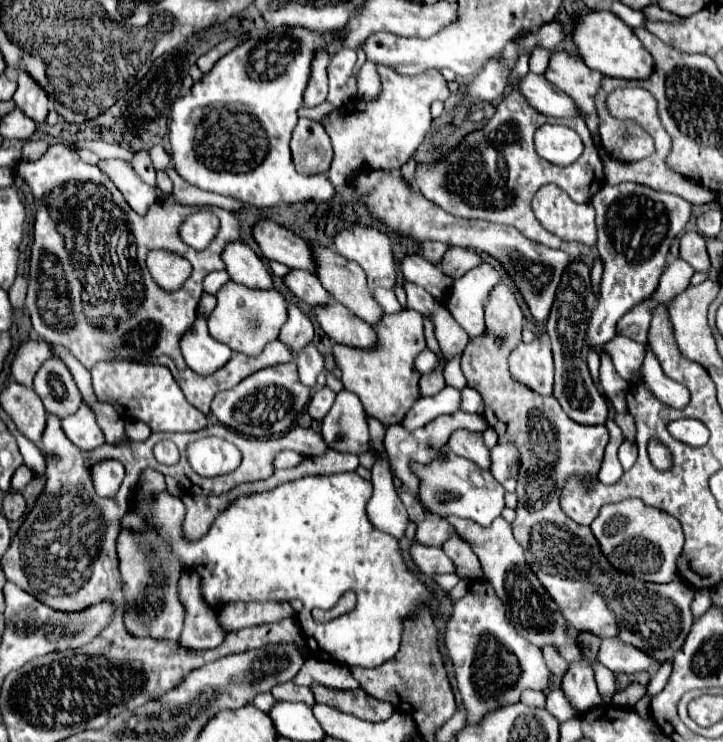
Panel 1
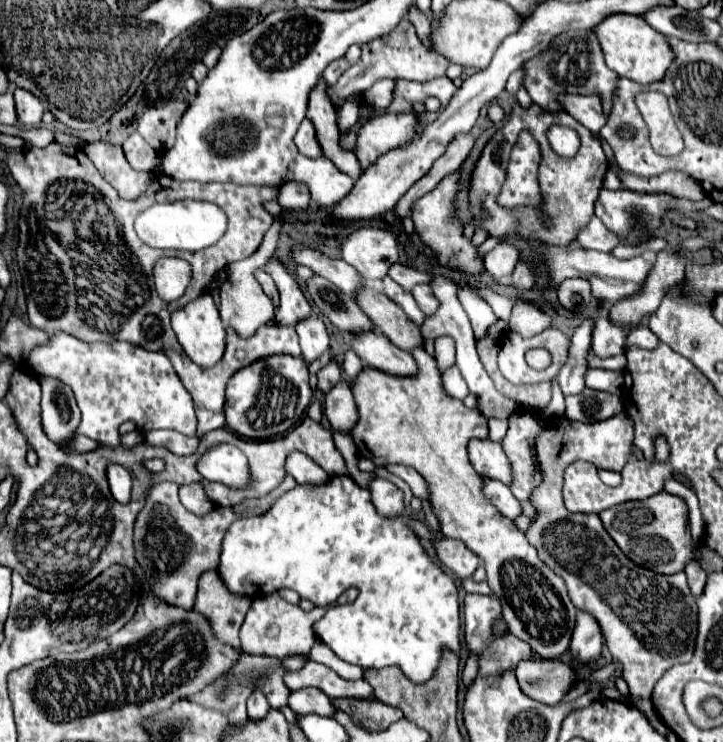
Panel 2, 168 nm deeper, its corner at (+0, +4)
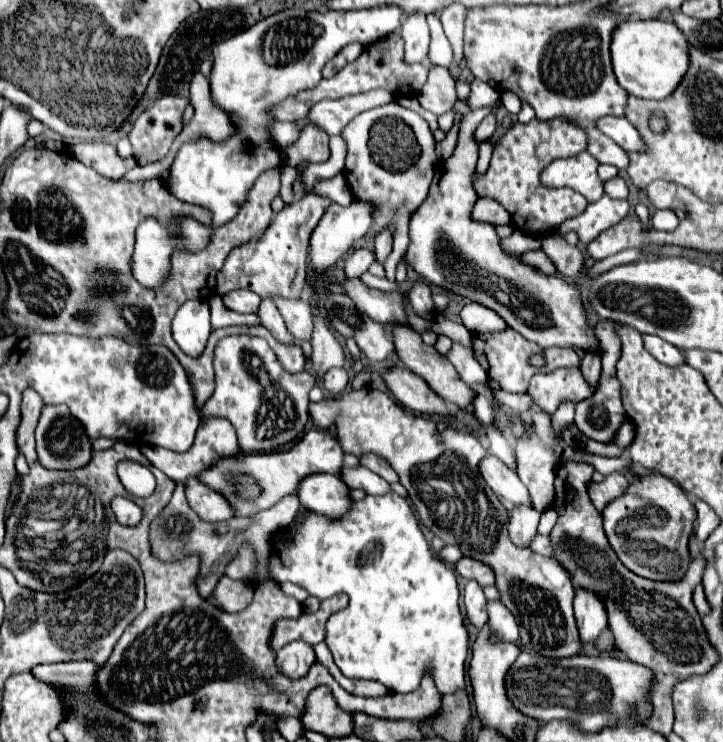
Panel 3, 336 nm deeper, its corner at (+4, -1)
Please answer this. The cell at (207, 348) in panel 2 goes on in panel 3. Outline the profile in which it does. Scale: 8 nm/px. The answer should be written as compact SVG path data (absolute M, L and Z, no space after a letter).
M187 300L173 318L173 340L187 356L201 356L211 334L209 304L205 300Z

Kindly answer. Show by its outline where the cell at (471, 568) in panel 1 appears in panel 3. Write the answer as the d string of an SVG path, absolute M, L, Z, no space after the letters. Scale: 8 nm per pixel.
M361 456L359 460L361 460L361 464L363 464L365 468L369 468L369 470L375 472L375 474L379 474L379 476L381 476L383 480L387 480L389 484L399 482L397 472L387 464L387 460L383 460L383 458L379 458L379 456Z

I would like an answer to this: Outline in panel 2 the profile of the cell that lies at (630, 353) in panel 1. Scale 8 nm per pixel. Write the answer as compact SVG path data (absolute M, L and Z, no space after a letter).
M641 325L641 327L635 327L627 335L627 345L639 345L643 349L655 349L659 345L659 339L653 335L653 331L649 331L647 325Z

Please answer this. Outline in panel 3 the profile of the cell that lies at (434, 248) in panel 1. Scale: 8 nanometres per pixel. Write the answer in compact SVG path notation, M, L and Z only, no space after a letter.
M480 197L473 207L472 218L497 225L508 225L511 223L510 214L493 198Z

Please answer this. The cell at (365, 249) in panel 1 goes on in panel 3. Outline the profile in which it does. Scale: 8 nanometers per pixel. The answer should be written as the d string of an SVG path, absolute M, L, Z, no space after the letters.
M357 248L353 254L345 260L345 274L347 278L359 278L369 270L369 266L375 262L375 252L369 248Z

